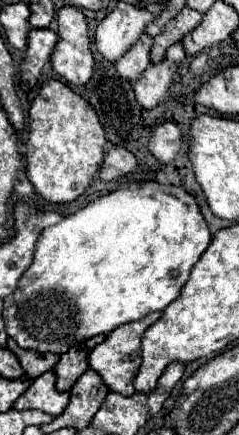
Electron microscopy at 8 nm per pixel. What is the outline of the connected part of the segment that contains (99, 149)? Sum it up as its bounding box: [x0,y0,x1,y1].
[26,79,106,203]

